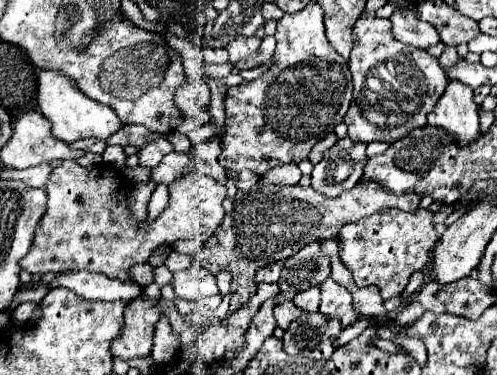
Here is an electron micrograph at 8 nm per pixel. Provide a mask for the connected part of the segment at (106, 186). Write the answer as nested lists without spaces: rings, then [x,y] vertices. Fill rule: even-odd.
[[[64,161],[60,167],[56,167],[50,173],[46,193],[48,193],[48,207],[46,213],[36,229],[36,237],[32,243],[30,253],[20,261],[20,267],[26,269],[32,275],[44,275],[44,273],[58,273],[68,269],[88,269],[96,273],[104,273],[112,279],[130,281],[130,269],[138,263],[148,263],[148,257],[154,253],[154,249],[162,245],[172,245],[178,239],[200,239],[206,241],[222,223],[224,207],[222,201],[226,197],[226,187],[209,176],[189,173],[181,179],[168,185],[170,199],[166,209],[154,219],[146,219],[142,225],[138,225],[138,219],[130,207],[130,183],[116,173],[112,165],[94,165],[90,169],[80,167],[74,161]]]

